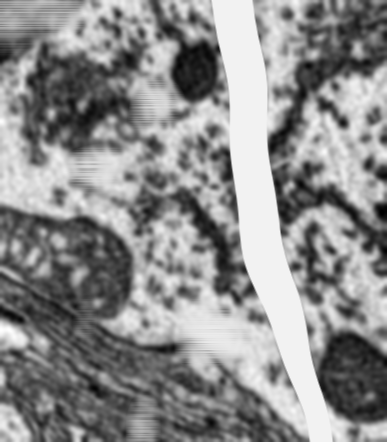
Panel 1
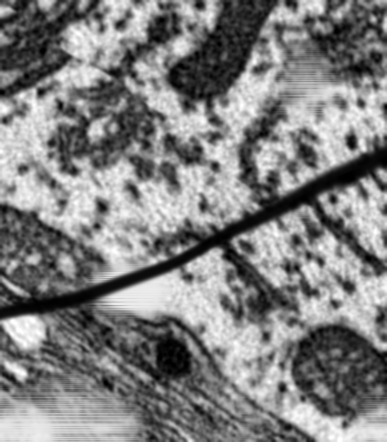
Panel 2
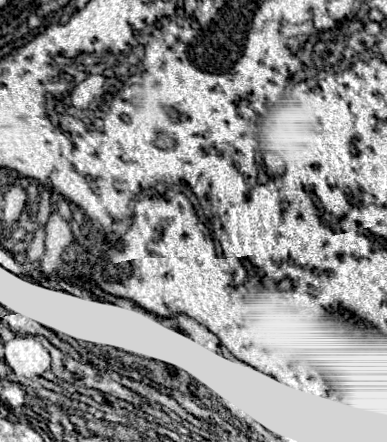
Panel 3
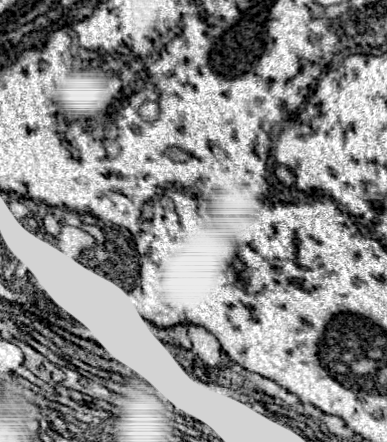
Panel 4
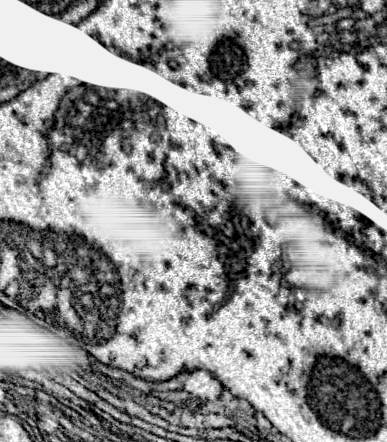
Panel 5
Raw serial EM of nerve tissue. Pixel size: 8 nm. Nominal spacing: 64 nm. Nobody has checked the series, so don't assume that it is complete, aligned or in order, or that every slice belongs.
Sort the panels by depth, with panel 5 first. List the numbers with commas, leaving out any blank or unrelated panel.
5, 1, 4, 3, 2

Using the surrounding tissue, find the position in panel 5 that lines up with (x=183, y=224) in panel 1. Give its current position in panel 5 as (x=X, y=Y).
(x=176, y=239)

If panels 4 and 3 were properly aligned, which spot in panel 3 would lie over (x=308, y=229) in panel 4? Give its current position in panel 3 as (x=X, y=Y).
(x=292, y=230)

